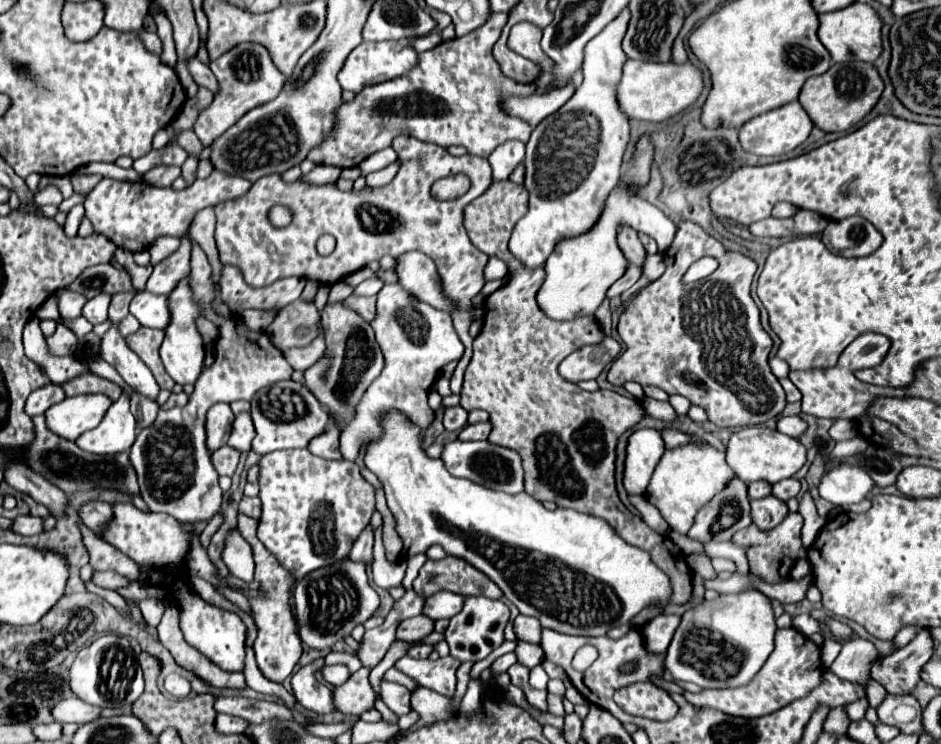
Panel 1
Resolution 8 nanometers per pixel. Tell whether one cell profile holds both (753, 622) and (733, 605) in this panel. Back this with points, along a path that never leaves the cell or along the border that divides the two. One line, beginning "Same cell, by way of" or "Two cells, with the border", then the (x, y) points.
Same cell, by way of (741, 617)

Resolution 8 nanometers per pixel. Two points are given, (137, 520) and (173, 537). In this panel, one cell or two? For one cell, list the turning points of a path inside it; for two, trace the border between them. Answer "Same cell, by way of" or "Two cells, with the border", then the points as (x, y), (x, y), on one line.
Same cell, by way of (143, 523)

